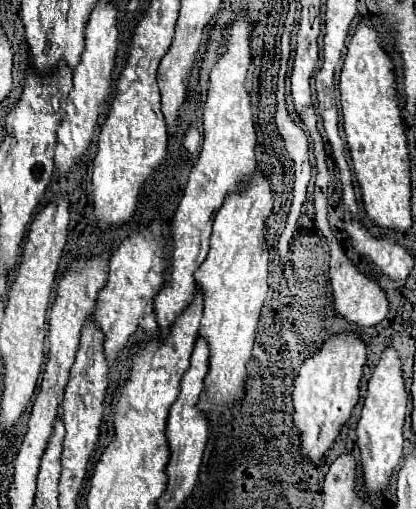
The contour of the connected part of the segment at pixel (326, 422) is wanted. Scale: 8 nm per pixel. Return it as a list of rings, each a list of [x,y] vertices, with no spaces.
[[[340,334],[324,340],[318,354],[310,356],[302,368],[300,376],[294,380],[292,404],[294,404],[294,428],[300,438],[300,456],[316,464],[326,458],[340,428],[348,422],[352,408],[360,398],[360,378],[366,358],[366,346],[356,334]]]

